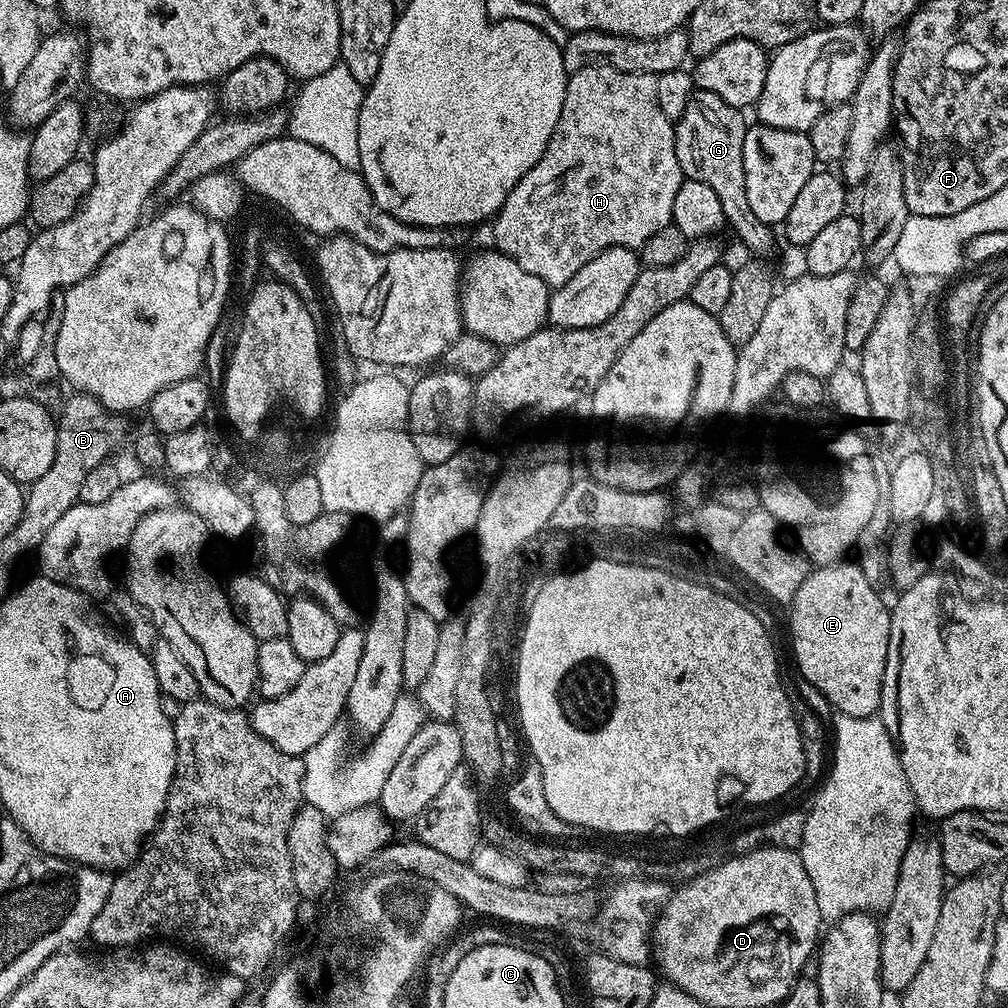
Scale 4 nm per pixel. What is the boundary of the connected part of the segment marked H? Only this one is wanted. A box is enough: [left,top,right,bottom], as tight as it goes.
[491,64,686,289]

